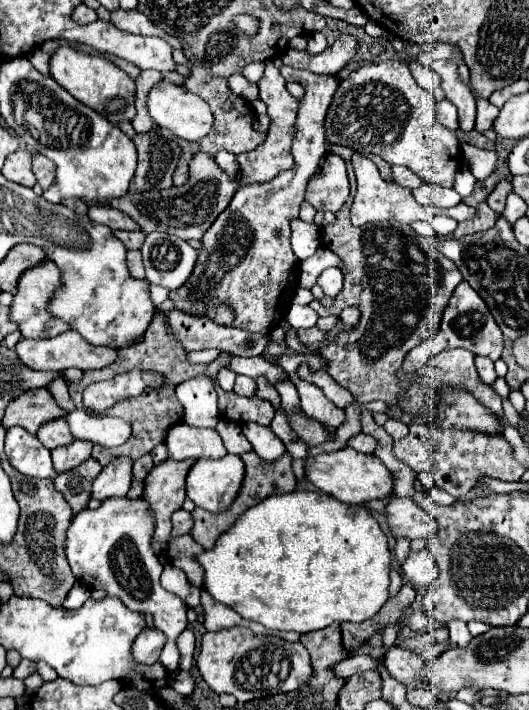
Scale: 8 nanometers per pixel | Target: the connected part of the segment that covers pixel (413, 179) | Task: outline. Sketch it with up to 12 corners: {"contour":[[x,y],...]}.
{"contour":[[392,166],[396,184],[410,190],[424,184],[406,166]]}

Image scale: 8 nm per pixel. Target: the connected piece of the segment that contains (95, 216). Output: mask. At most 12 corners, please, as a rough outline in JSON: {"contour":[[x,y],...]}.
{"contour":[[90,206],[88,216],[110,230],[140,230],[130,216],[110,206]]}

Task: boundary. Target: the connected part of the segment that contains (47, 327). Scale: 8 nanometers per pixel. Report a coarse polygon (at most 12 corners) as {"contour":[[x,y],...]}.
{"contour":[[46,258],[28,268],[10,304],[22,338],[54,338],[68,330],[46,312],[60,286]]}

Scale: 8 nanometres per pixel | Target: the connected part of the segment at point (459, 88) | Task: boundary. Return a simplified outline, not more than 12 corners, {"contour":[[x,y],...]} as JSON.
{"contour":[[436,60],[440,86],[458,108],[462,130],[474,130],[476,102],[458,80],[456,64]]}

